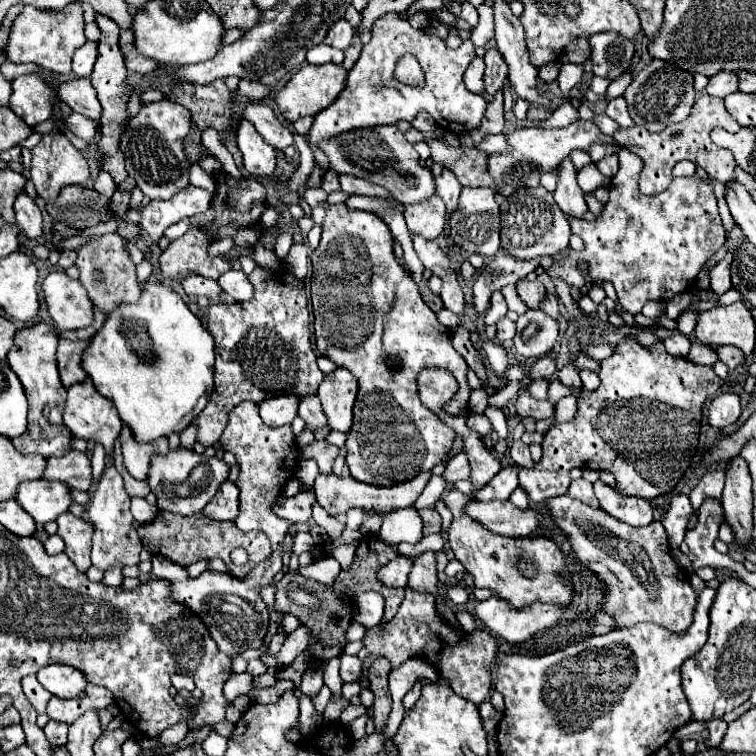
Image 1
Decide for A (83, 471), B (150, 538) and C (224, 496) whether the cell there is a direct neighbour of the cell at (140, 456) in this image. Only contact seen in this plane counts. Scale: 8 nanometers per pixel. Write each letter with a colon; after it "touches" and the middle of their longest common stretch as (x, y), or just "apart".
A: apart
B: apart
C: apart

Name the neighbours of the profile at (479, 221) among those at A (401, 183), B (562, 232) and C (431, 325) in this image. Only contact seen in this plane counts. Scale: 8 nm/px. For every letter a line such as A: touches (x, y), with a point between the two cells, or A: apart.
A: apart
B: touches (500, 225)
C: apart

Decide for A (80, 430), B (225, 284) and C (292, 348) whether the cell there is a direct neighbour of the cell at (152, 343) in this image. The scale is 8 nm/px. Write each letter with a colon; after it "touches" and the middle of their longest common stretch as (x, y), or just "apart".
A: touches (107, 398)
B: apart
C: touches (213, 373)

